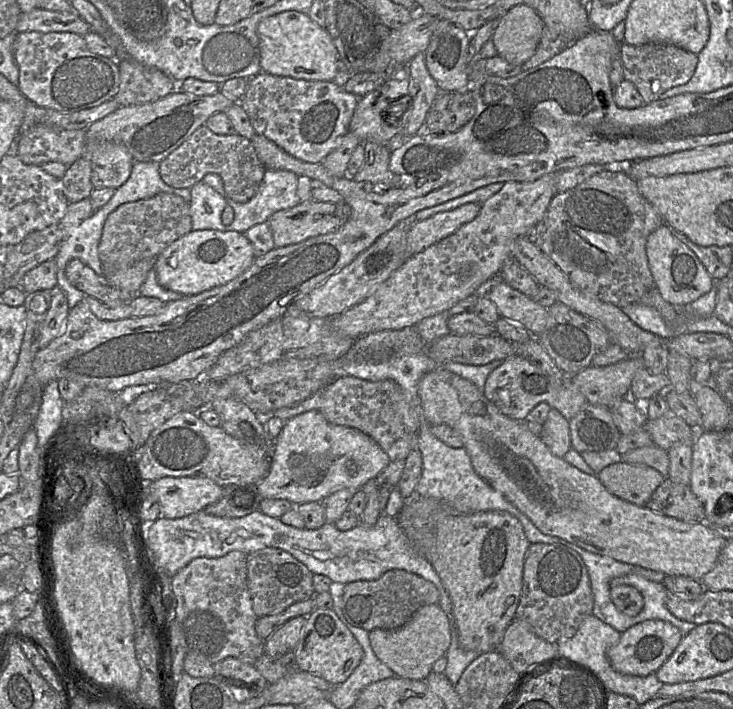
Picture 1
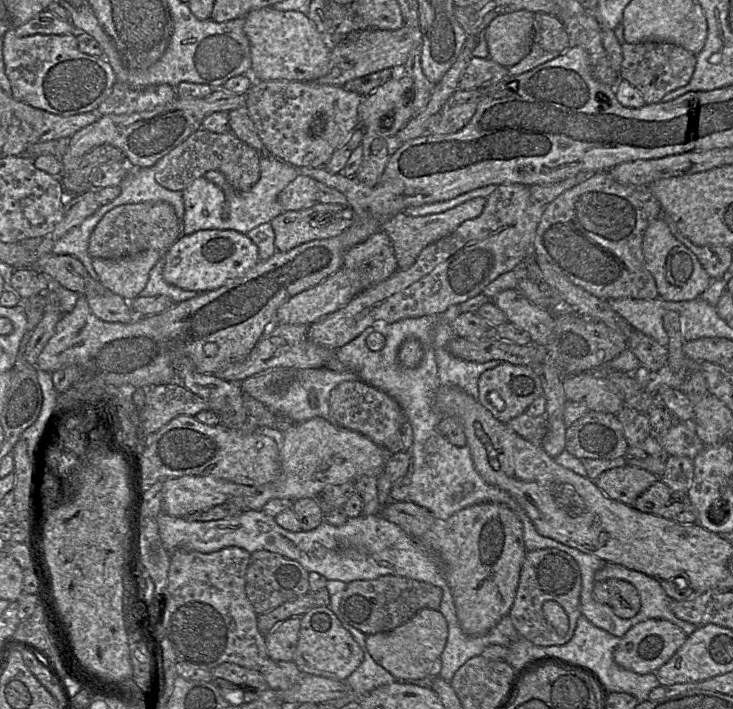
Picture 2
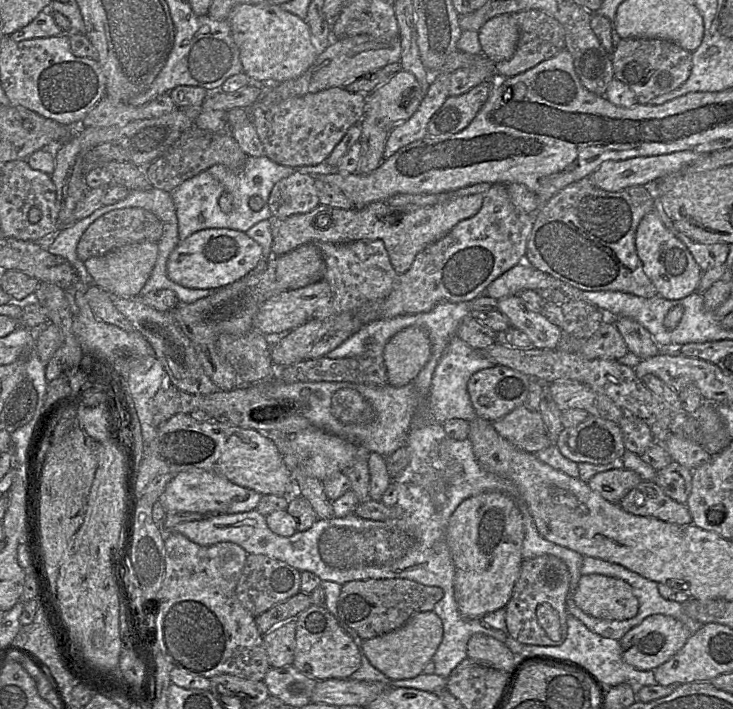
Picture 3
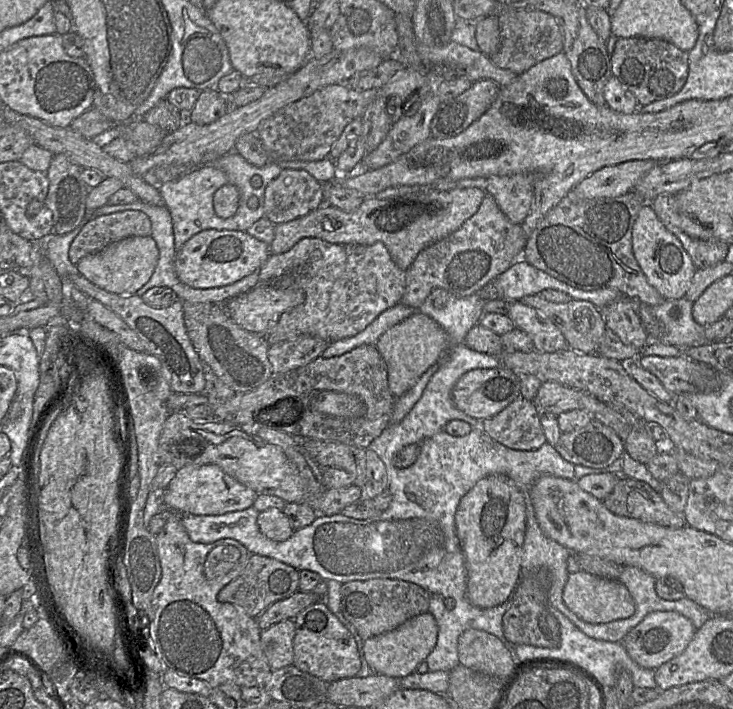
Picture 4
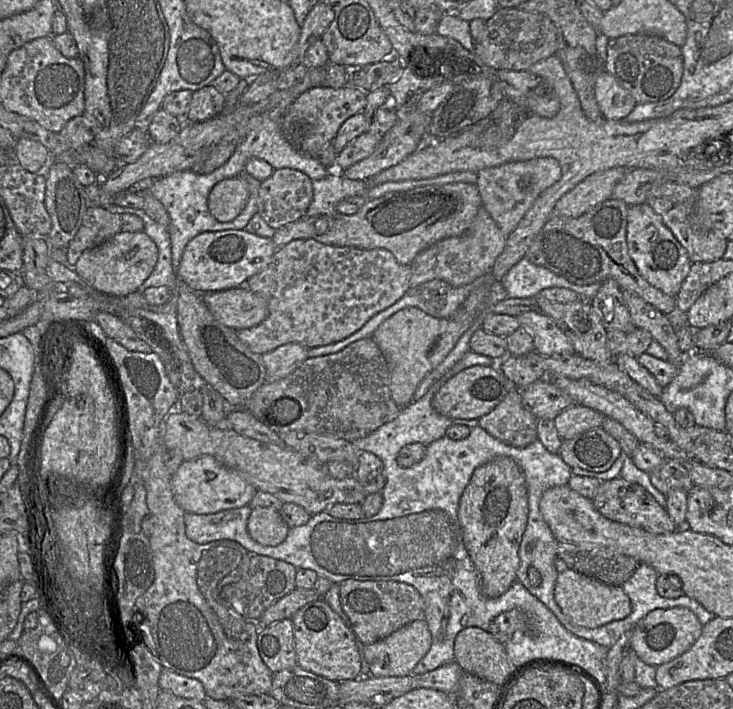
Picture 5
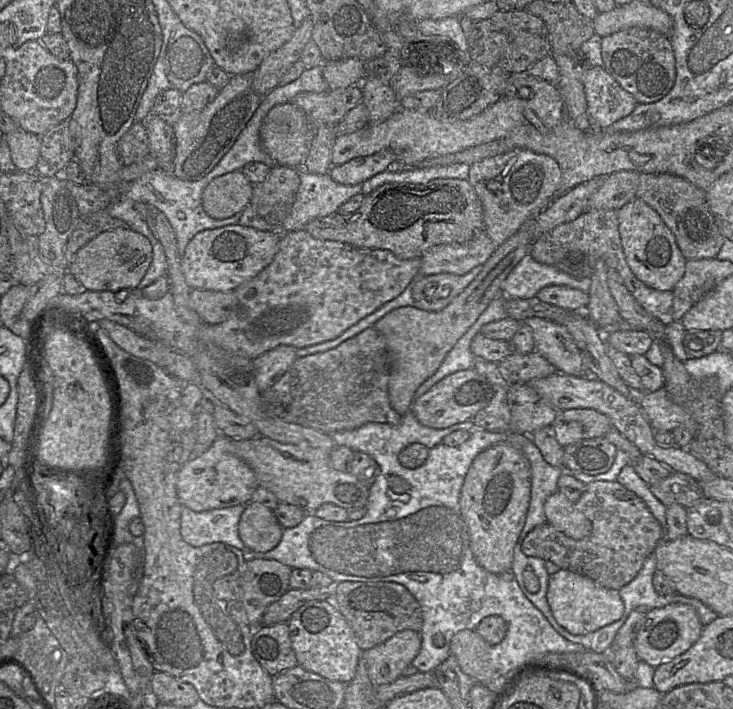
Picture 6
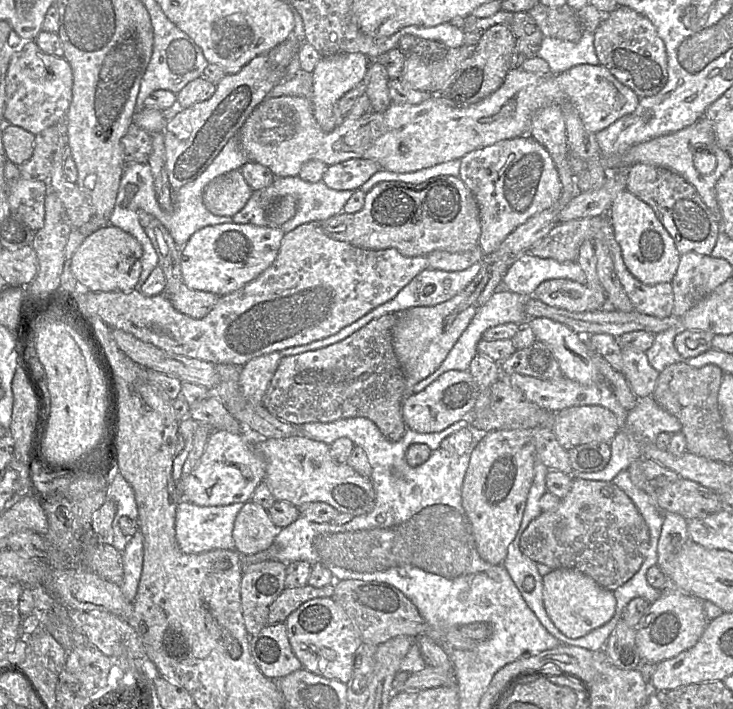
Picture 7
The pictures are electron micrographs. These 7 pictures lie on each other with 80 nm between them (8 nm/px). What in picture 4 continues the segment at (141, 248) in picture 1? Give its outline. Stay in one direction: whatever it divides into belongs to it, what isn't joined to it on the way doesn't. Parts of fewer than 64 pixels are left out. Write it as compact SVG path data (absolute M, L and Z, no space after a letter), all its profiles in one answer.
M124 210L93 217L82 227L70 245L68 255L77 264L88 254L131 236L150 236L151 221L138 210Z

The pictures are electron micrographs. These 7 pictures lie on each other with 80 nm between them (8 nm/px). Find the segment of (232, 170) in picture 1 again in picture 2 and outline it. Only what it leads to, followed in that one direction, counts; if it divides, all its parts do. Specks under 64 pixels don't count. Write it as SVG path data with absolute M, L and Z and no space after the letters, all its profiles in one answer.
M200 128L183 143L162 157L152 168L156 182L171 191L183 191L194 180L210 170L221 172L230 185L239 191L250 190L260 179L261 153L233 133L213 133Z

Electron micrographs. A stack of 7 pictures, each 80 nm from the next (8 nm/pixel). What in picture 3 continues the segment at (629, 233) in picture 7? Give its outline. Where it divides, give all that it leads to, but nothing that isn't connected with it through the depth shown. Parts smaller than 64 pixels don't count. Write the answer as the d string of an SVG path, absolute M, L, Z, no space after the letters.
M654 210L640 221L636 230L635 246L643 270L660 297L679 300L696 292L703 271L687 247L666 228Z

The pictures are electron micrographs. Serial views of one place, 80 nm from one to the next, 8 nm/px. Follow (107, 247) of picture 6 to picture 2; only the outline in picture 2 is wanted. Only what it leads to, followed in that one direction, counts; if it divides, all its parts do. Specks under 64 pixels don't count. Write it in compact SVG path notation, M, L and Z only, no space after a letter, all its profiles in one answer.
M146 250L117 259L94 258L92 264L98 280L107 289L132 301L146 287L150 271L162 254L157 250Z

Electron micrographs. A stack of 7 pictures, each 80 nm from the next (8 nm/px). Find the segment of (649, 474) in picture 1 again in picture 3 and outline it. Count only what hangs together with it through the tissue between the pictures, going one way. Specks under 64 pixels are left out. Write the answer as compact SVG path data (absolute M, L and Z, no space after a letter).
M619 468L598 473L587 484L605 500L619 504L620 500L642 481L635 471Z

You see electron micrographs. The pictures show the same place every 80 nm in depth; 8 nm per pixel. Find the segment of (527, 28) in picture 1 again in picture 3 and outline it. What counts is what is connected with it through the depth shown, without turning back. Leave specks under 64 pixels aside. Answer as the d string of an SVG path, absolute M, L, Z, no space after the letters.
M513 14L488 20L478 31L482 54L494 63L510 59L519 39L519 27Z

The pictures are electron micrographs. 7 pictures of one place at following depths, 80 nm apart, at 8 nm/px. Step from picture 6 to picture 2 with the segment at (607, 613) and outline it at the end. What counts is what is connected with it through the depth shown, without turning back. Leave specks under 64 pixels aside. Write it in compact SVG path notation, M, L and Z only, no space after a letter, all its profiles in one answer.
M615 578L595 581L593 598L601 604L608 605L616 616L623 619L635 616L641 606L637 589L628 581Z

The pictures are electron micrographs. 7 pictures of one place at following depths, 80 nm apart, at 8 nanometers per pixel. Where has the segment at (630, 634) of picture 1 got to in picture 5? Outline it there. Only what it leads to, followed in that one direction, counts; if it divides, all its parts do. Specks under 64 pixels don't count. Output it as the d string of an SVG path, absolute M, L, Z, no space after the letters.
M674 607L649 612L632 630L631 650L646 664L659 666L685 653L702 633L703 625L688 608Z

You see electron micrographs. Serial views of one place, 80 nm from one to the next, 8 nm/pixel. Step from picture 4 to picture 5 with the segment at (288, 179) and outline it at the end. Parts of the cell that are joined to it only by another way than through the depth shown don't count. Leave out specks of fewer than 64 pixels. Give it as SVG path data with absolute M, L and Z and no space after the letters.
M274 169L259 187L258 213L275 230L298 220L313 199L312 182L299 170Z

